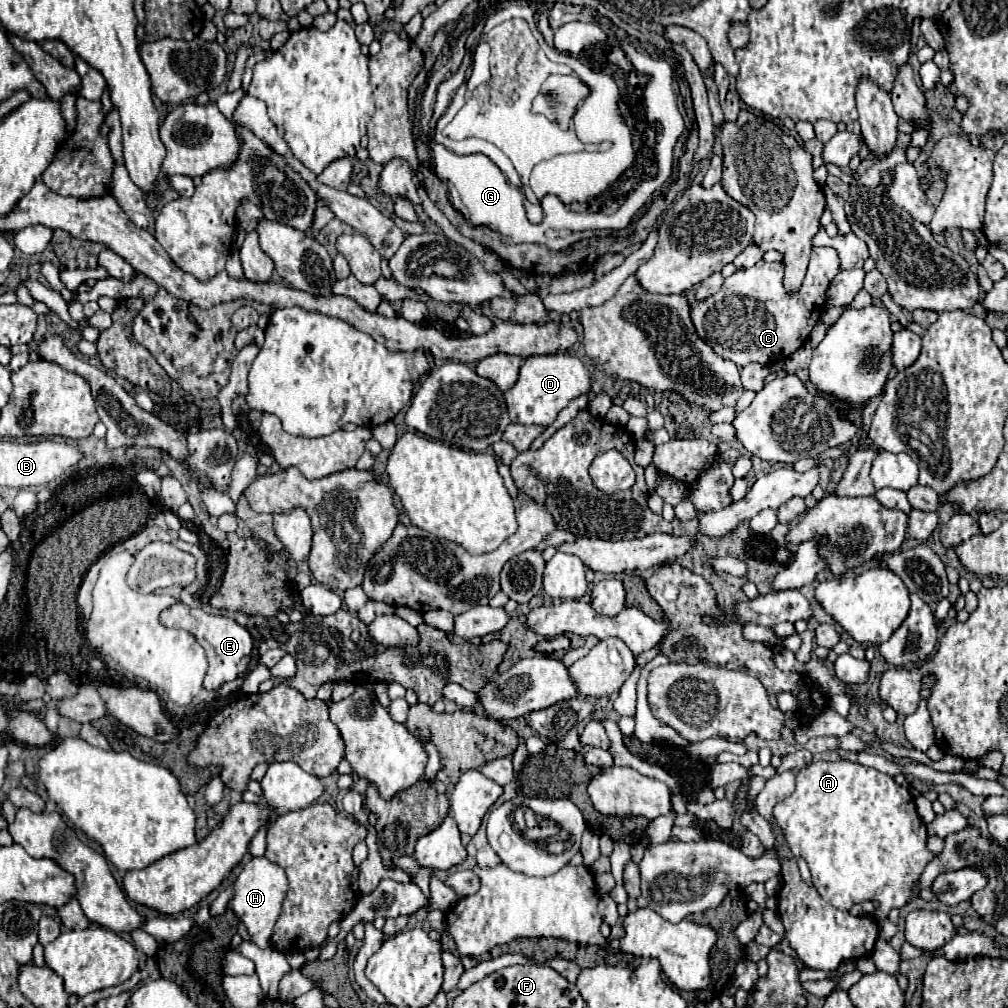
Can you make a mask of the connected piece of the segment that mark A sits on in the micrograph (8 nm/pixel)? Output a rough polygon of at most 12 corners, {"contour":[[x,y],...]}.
{"contour":[[817,761],[773,817],[841,911],[909,903],[931,857],[911,791]]}

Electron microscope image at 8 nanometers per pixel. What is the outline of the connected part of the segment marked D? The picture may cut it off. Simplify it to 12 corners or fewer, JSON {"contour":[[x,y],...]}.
{"contour":[[569,353],[525,359],[505,391],[513,423],[547,427],[591,391]]}

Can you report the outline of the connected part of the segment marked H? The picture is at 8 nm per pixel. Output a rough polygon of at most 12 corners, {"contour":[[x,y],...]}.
{"contour":[[253,857],[235,879],[231,909],[251,941],[271,945],[289,881]]}

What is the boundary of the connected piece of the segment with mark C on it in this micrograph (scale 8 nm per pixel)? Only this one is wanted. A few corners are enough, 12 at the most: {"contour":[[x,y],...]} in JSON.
{"contour":[[813,247],[801,289],[759,261],[691,303],[691,321],[737,367],[787,359],[809,339],[835,249]]}

